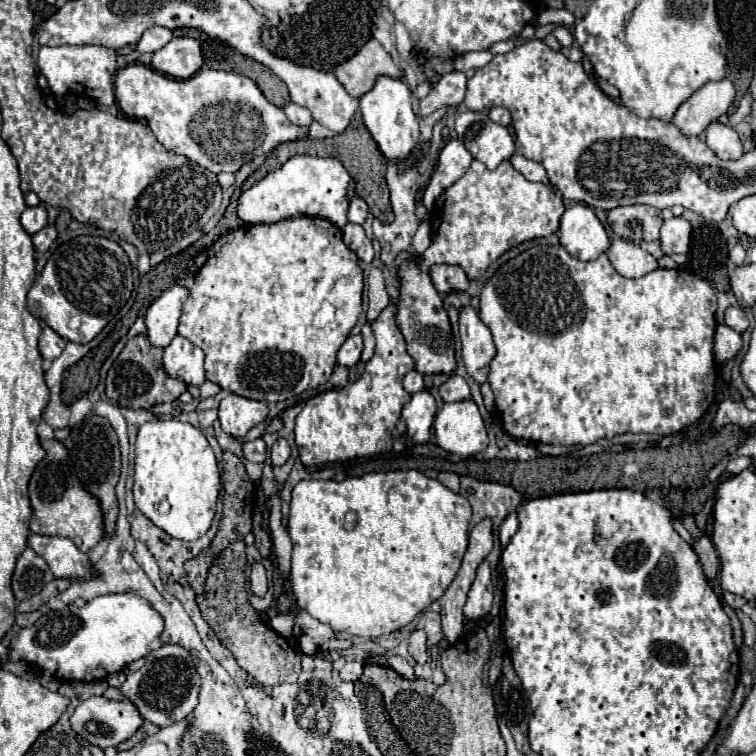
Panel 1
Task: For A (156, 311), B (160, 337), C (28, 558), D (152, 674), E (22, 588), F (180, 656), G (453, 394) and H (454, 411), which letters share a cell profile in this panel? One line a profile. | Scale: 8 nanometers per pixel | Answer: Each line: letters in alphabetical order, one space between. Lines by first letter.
A B
C E
D F
G
H

